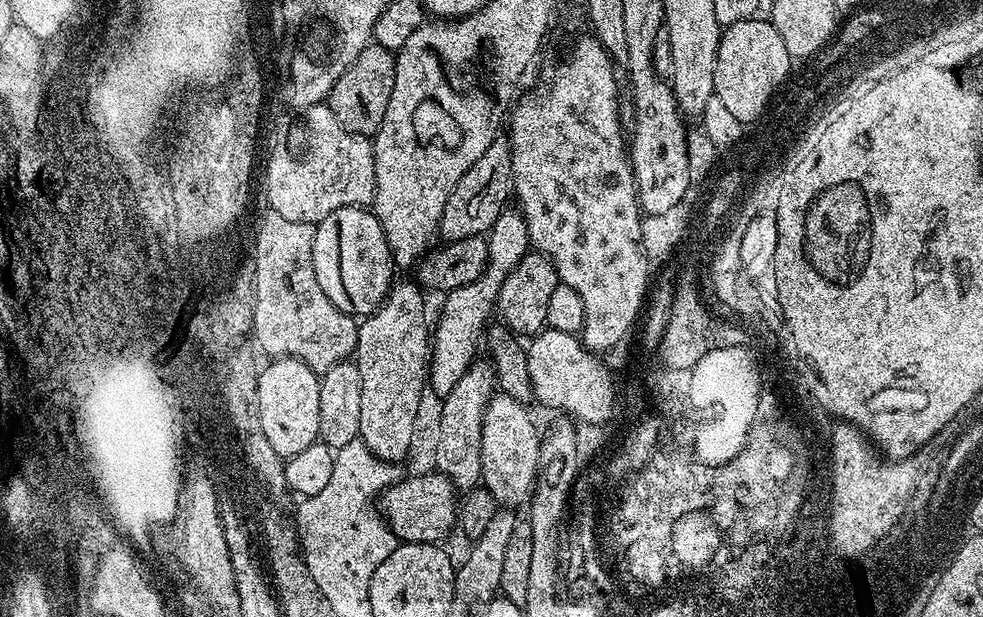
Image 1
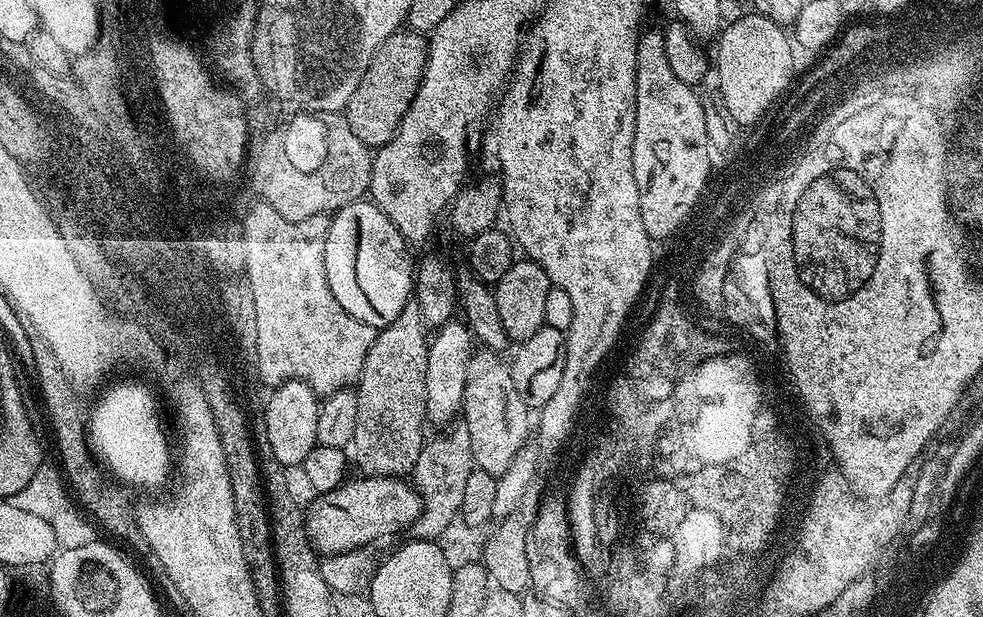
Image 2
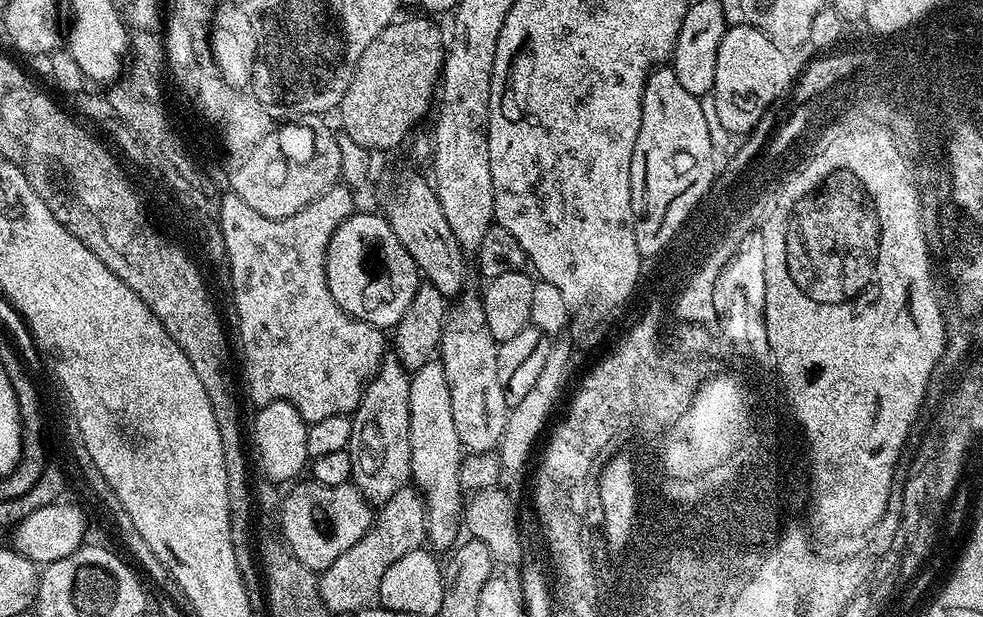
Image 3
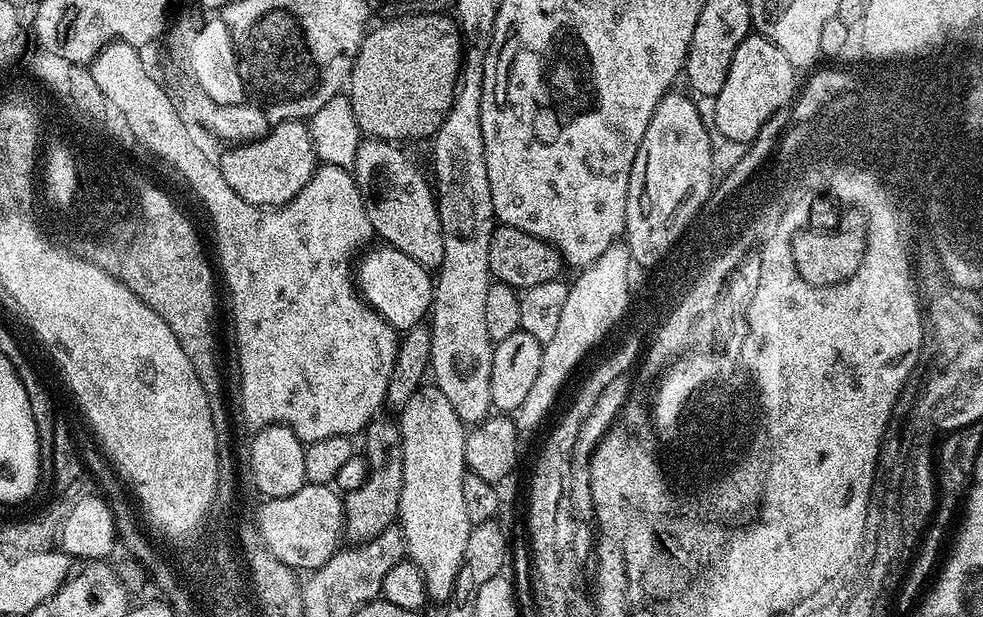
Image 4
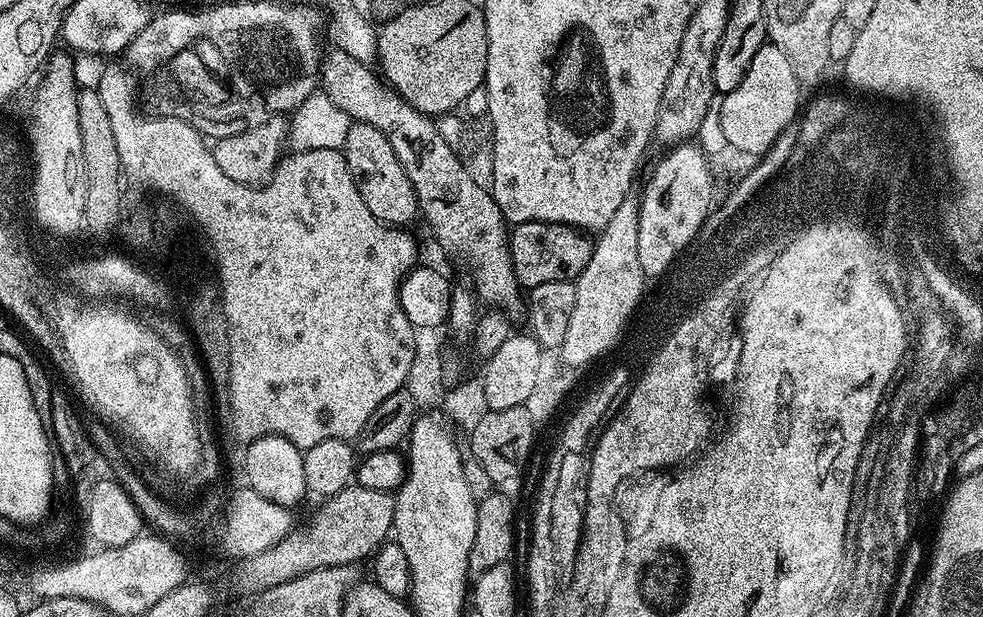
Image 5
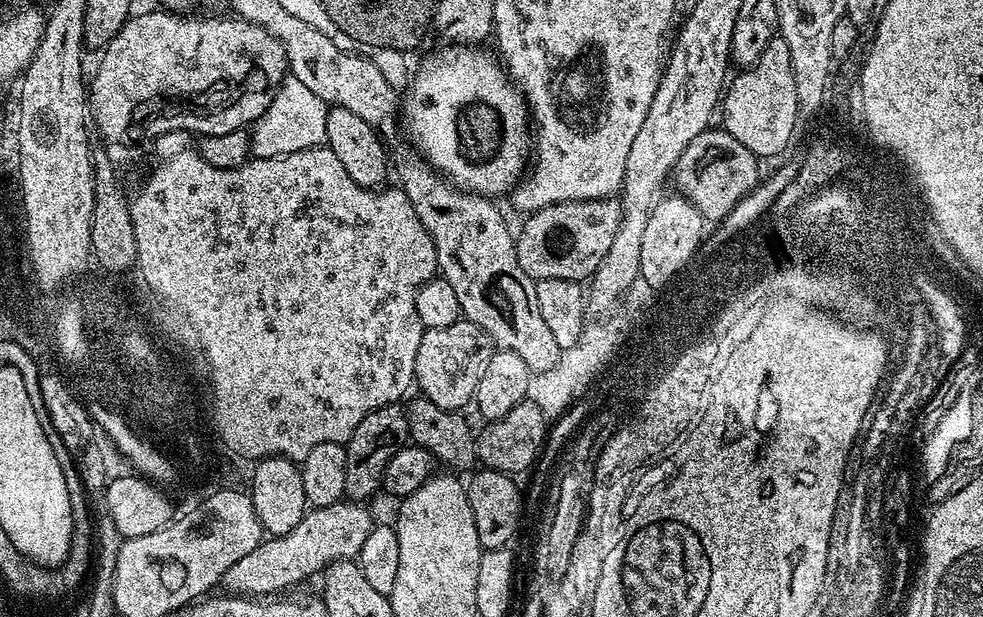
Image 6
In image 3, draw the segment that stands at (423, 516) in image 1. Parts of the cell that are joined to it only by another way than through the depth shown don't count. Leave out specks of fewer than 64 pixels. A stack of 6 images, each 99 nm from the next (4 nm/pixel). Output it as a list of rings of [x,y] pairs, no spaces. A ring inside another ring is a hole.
[[[297,483],[297,488],[289,496],[287,493],[283,497],[280,506],[280,531],[298,562],[319,574],[330,566],[330,562],[336,561],[341,554],[346,554],[346,550],[350,550],[350,546],[358,542],[358,538],[371,530],[374,508],[356,489],[355,483],[338,486],[307,483]]]

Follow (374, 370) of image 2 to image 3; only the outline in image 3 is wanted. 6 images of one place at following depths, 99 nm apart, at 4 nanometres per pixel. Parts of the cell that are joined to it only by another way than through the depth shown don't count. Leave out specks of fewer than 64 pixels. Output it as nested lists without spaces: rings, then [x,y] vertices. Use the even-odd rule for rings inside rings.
[[[385,358],[380,362],[380,369],[372,375],[364,388],[364,397],[355,412],[351,413],[352,433],[346,449],[352,459],[353,469],[368,468],[365,472],[357,471],[354,476],[356,489],[364,499],[376,506],[383,506],[390,497],[398,494],[411,481],[412,455],[410,454],[410,372],[401,366],[395,358]]]

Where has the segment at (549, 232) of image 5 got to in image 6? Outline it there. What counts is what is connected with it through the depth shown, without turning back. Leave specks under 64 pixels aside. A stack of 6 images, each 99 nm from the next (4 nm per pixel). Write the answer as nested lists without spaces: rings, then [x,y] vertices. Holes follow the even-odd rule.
[[[619,199],[571,200],[551,204],[523,217],[524,225],[515,233],[518,266],[526,270],[531,280],[542,278],[566,278],[587,281],[598,270],[614,234],[622,222],[622,206]]]

